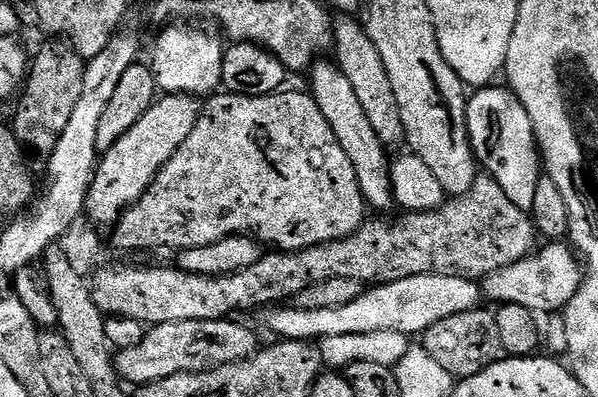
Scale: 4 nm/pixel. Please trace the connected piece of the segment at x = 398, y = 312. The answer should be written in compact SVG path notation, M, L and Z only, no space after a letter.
M422 274L384 286L364 289L353 304L342 308L297 308L293 304L279 304L262 311L263 322L279 340L311 342L329 336L357 336L369 332L401 332L408 336L422 336L437 320L449 320L461 312L478 310L481 306L481 286L478 281L457 276Z

